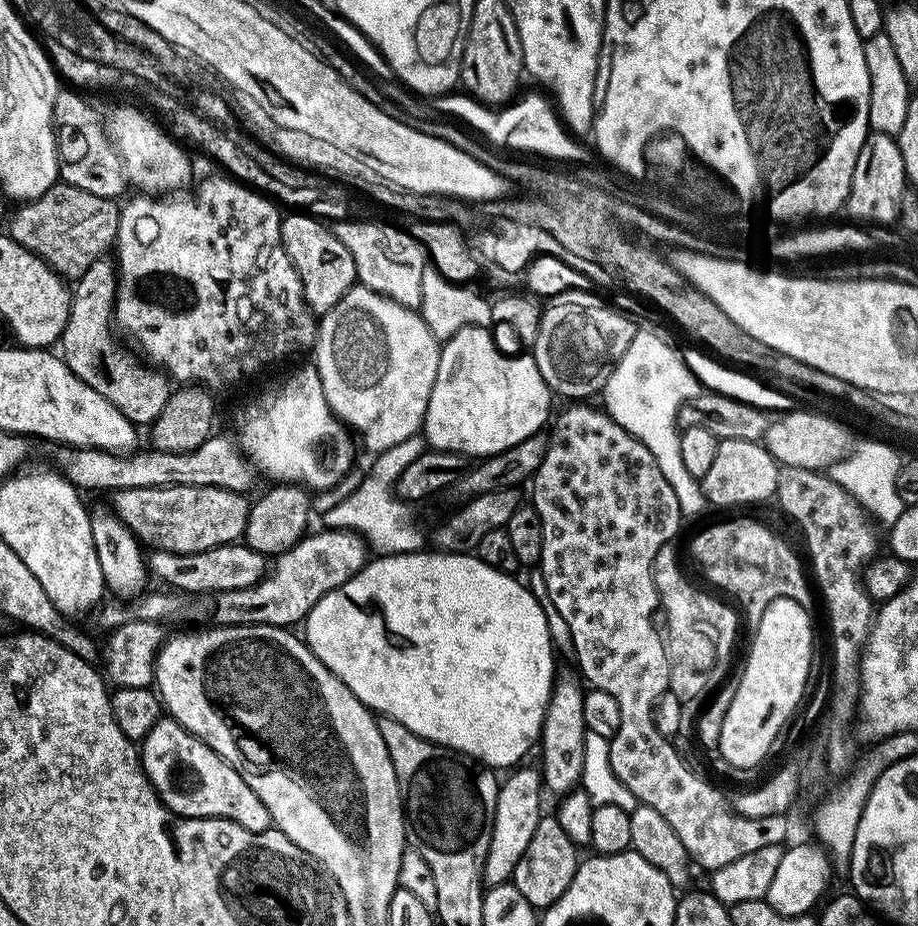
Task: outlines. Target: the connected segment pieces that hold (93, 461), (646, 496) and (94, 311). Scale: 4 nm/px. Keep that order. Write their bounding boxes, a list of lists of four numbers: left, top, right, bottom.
[[55,434,258,494],[530,402,788,874],[58,258,170,426]]

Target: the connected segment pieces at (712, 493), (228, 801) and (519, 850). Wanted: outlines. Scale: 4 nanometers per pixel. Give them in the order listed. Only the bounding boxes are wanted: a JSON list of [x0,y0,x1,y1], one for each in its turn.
[[702,440,780,508],[139,718,273,832],[484,767,542,886]]

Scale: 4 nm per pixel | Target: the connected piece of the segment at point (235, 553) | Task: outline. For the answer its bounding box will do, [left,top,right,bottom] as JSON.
[147,544,269,594]

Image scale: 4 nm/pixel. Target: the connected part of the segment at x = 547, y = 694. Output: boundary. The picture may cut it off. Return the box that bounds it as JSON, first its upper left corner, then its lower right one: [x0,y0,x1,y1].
[302,550,556,770]

